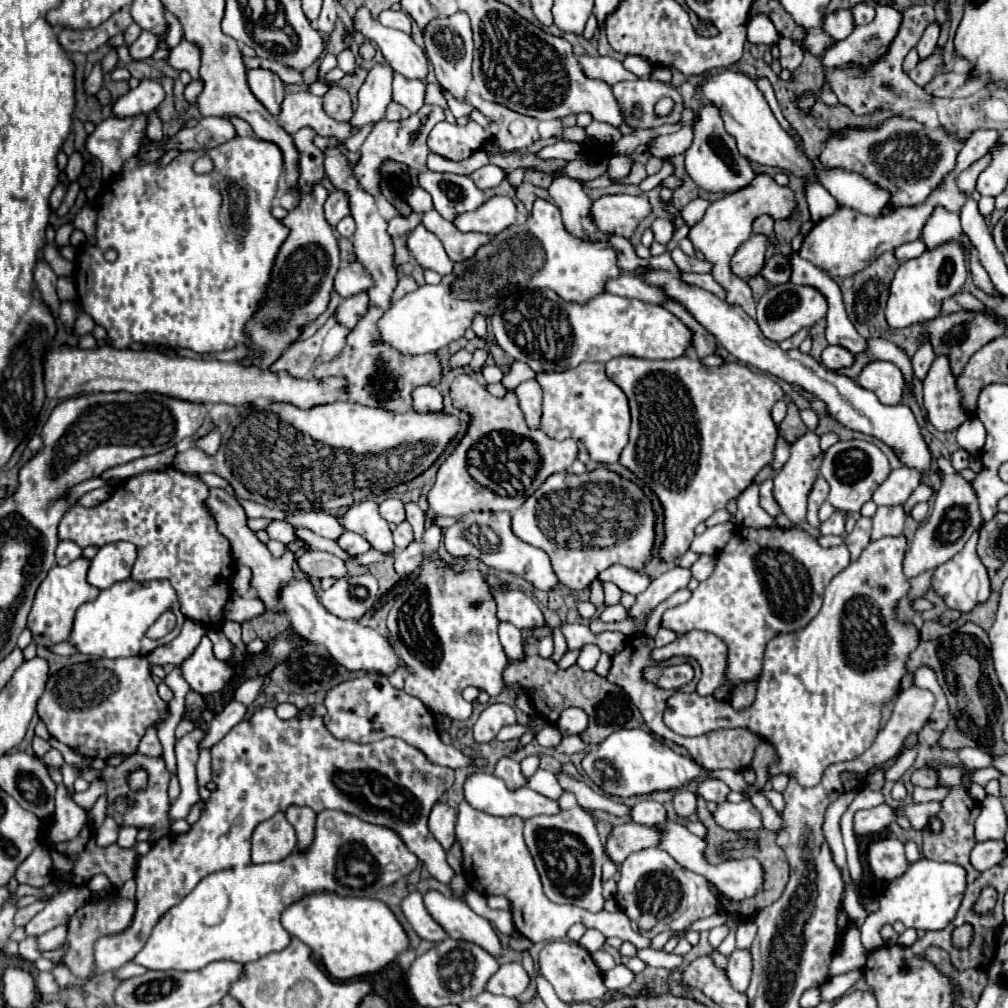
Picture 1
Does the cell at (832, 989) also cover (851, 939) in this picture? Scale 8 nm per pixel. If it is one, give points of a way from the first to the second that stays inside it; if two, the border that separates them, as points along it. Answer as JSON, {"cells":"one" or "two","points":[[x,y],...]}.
{"cells":"two","points":[[828,979],[834,978],[835,976],[842,976],[843,974],[848,974],[853,970],[859,969],[860,971],[863,971]]}

